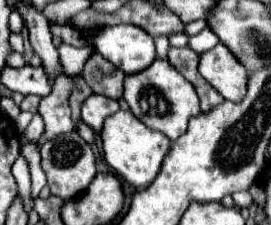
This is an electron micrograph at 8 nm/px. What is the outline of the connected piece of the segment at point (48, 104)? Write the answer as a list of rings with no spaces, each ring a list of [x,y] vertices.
[[[63,76],[57,86],[53,86],[53,92],[45,96],[39,104],[39,114],[45,120],[45,132],[37,140],[37,148],[41,148],[47,140],[53,140],[61,134],[75,132],[73,120],[71,120],[71,108],[69,108],[69,90],[73,88],[73,78]]]

